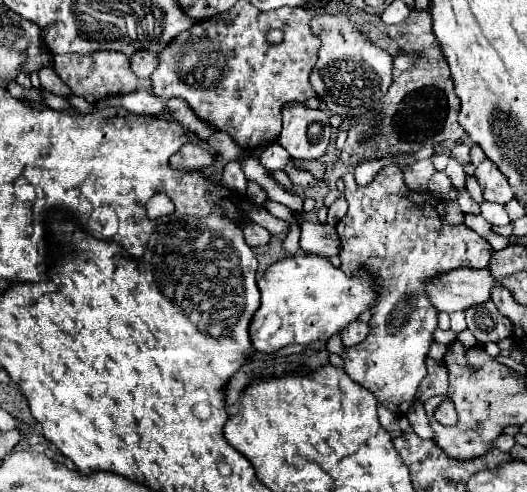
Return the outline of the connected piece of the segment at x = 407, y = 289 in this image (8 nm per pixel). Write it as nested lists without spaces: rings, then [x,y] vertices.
[[[385,166],[369,186],[355,184],[351,172],[343,176],[345,182],[345,200],[349,204],[347,214],[337,224],[339,238],[343,242],[341,268],[347,276],[355,276],[359,270],[367,270],[369,276],[375,278],[375,304],[371,306],[369,320],[369,336],[351,348],[343,350],[345,372],[353,382],[367,388],[381,406],[385,406],[393,414],[407,414],[415,400],[415,392],[425,378],[425,358],[429,346],[433,342],[433,330],[437,328],[437,312],[431,308],[423,292],[423,280],[437,276],[441,272],[449,272],[453,268],[487,268],[491,258],[491,244],[475,234],[465,224],[449,226],[445,222],[445,204],[443,200],[433,198],[429,192],[411,192],[405,186],[403,172],[397,166]]]

